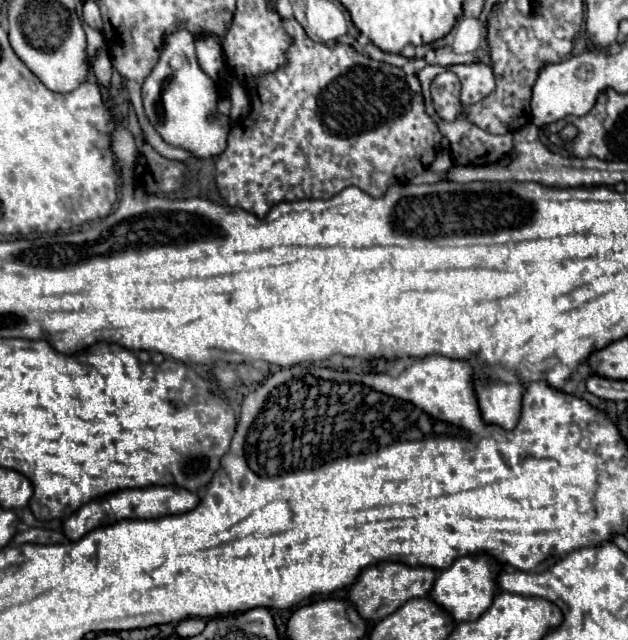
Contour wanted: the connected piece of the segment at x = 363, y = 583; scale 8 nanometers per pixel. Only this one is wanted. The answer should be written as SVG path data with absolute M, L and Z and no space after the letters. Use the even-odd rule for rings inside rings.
M380 562L378 566L370 566L360 574L356 584L350 588L348 598L354 602L360 616L368 622L380 622L384 616L390 616L394 610L398 610L404 602L412 598L424 598L430 594L436 580L434 568L412 568L400 562Z

